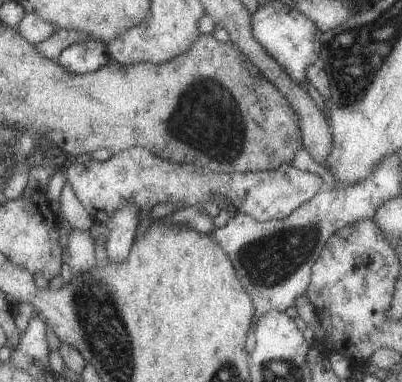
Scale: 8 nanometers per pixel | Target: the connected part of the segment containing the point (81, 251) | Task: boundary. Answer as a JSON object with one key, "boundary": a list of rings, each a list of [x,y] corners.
{"boundary":[[[71,230],[68,235],[67,250],[70,255],[68,266],[73,274],[83,275],[95,266],[93,241],[88,230]]]}

